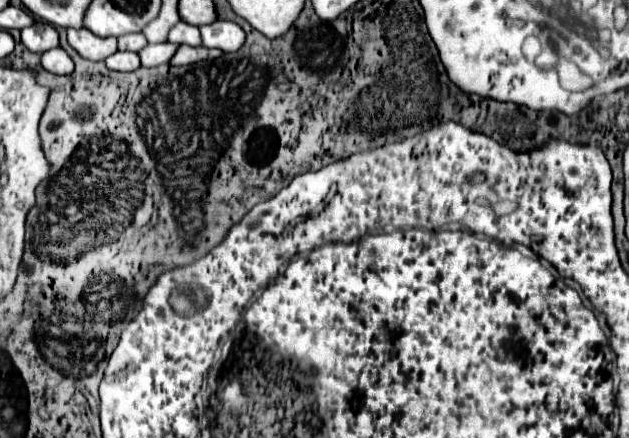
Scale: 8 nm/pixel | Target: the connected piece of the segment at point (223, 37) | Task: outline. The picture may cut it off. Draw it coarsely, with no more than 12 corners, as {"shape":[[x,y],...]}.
{"shape":[[233,21],[201,25],[205,47],[237,51],[243,29]]}

